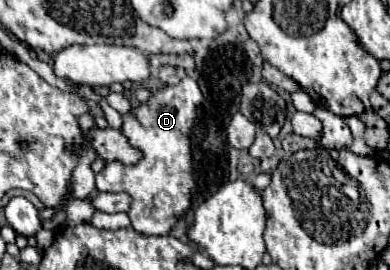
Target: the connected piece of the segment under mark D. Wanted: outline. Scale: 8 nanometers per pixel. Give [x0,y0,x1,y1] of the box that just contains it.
[96,77,203,235]

